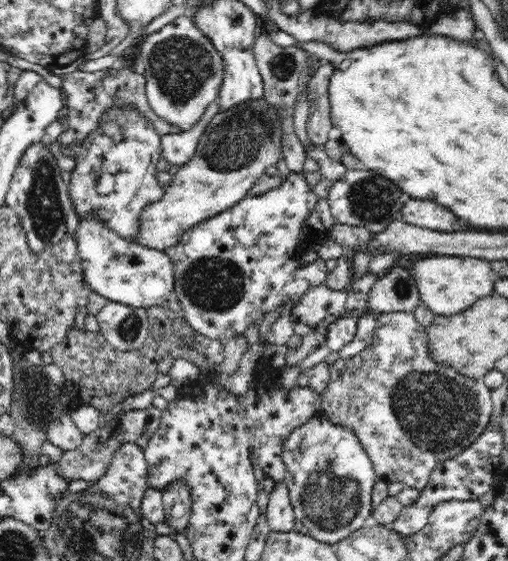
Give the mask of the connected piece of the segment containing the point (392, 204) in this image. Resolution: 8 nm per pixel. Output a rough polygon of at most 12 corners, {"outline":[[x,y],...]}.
{"outline":[[362,167],[330,185],[338,223],[378,233],[403,220],[406,197]]}

